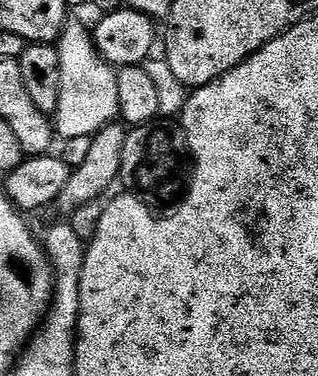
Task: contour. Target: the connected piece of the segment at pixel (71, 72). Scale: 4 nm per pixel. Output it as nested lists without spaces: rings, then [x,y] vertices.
[[[67,23],[56,41],[60,54],[60,106],[52,123],[63,141],[83,136],[94,137],[101,128],[119,119],[116,102],[117,71],[98,52],[91,29],[82,24]]]

